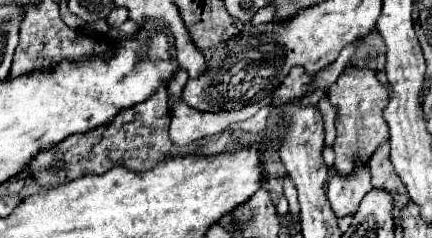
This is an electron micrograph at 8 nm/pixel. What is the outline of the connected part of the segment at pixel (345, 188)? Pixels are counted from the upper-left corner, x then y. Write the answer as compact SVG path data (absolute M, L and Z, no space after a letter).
M356 160L354 170L350 176L342 176L342 174L334 174L328 182L326 188L326 196L332 204L332 210L336 212L336 216L346 216L346 214L354 214L362 202L362 198L372 190L370 184L370 168L366 162Z

